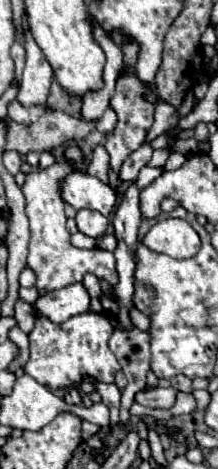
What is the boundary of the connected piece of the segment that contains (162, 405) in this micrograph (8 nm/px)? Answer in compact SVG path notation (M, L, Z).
M155 387L153 391L139 391L135 401L141 403L141 405L147 405L147 407L159 407L159 409L169 409L175 405L175 397L177 397L177 389L169 387L169 389L163 389L163 387Z

